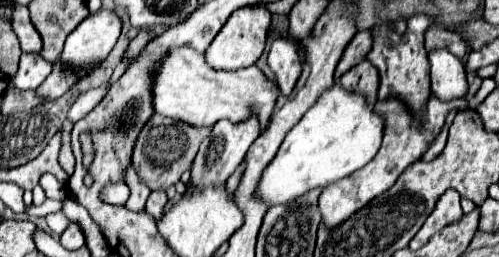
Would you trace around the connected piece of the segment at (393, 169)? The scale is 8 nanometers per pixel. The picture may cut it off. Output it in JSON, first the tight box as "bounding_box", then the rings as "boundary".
{"bounding_box":[318,97,468,227],"boundary":[[[430,97],[426,123],[418,125],[416,119],[412,119],[412,115],[406,111],[406,107],[398,99],[378,101],[374,105],[374,109],[384,119],[384,137],[382,137],[380,151],[376,153],[376,157],[368,165],[364,165],[362,169],[352,173],[348,179],[332,183],[320,193],[318,211],[322,215],[322,223],[326,227],[338,227],[340,223],[344,223],[344,219],[350,219],[356,211],[360,211],[360,207],[366,207],[376,195],[382,195],[384,191],[388,191],[396,183],[396,179],[402,175],[402,171],[424,155],[430,141],[438,135],[440,127],[444,125],[446,115],[452,110],[465,110],[468,108],[468,101],[464,98],[455,99],[451,102],[442,102],[438,101],[436,97]]]}

